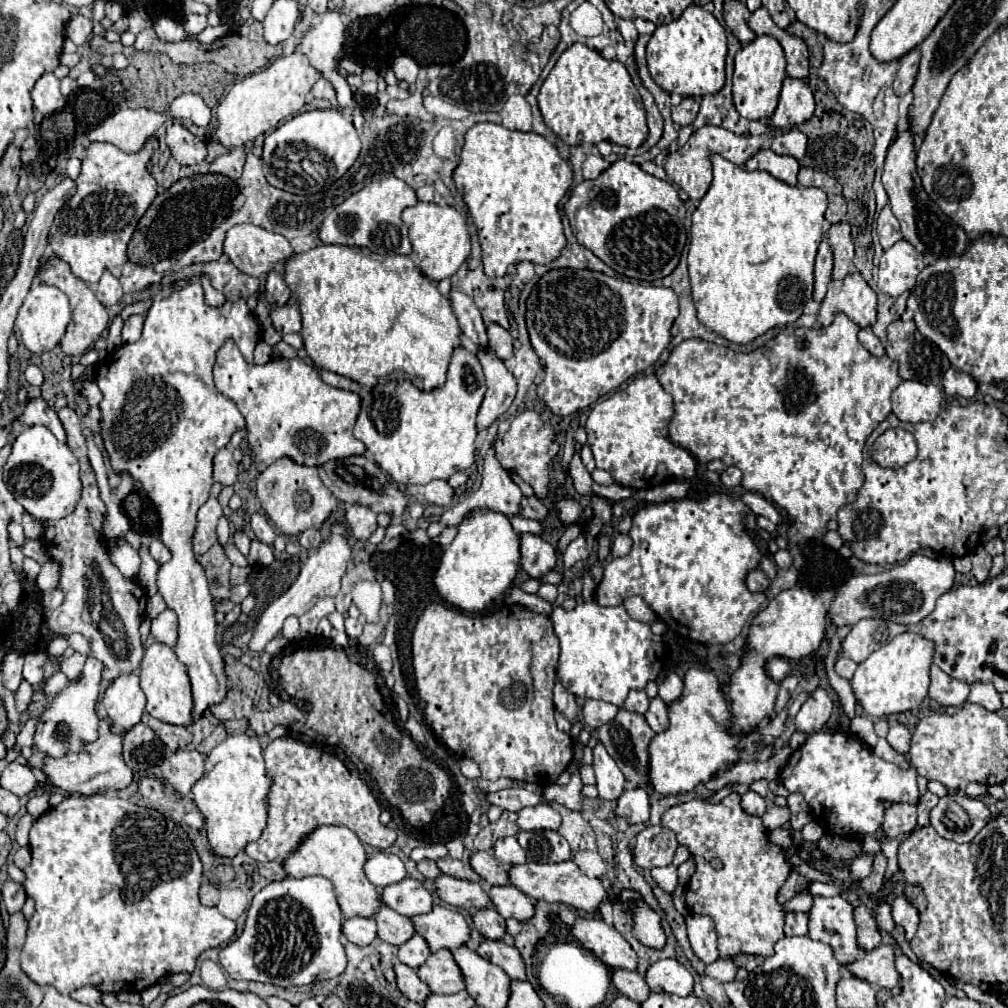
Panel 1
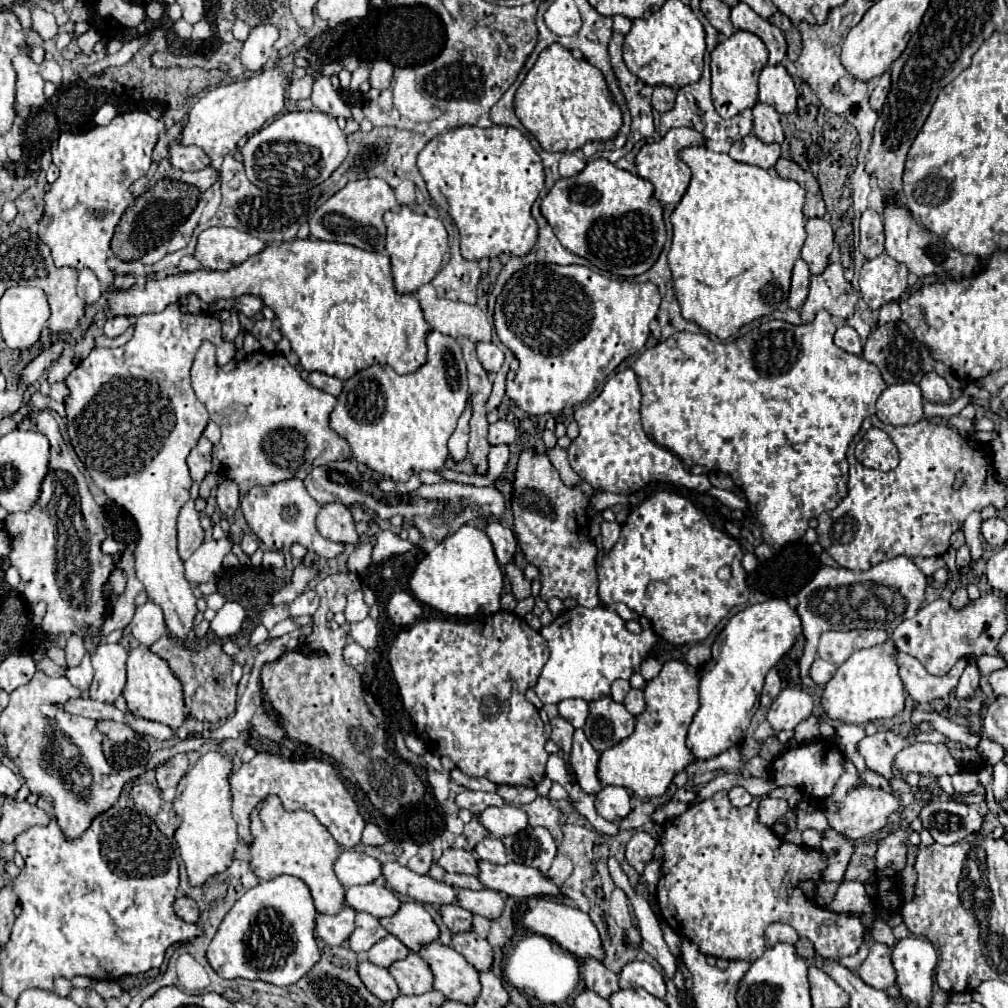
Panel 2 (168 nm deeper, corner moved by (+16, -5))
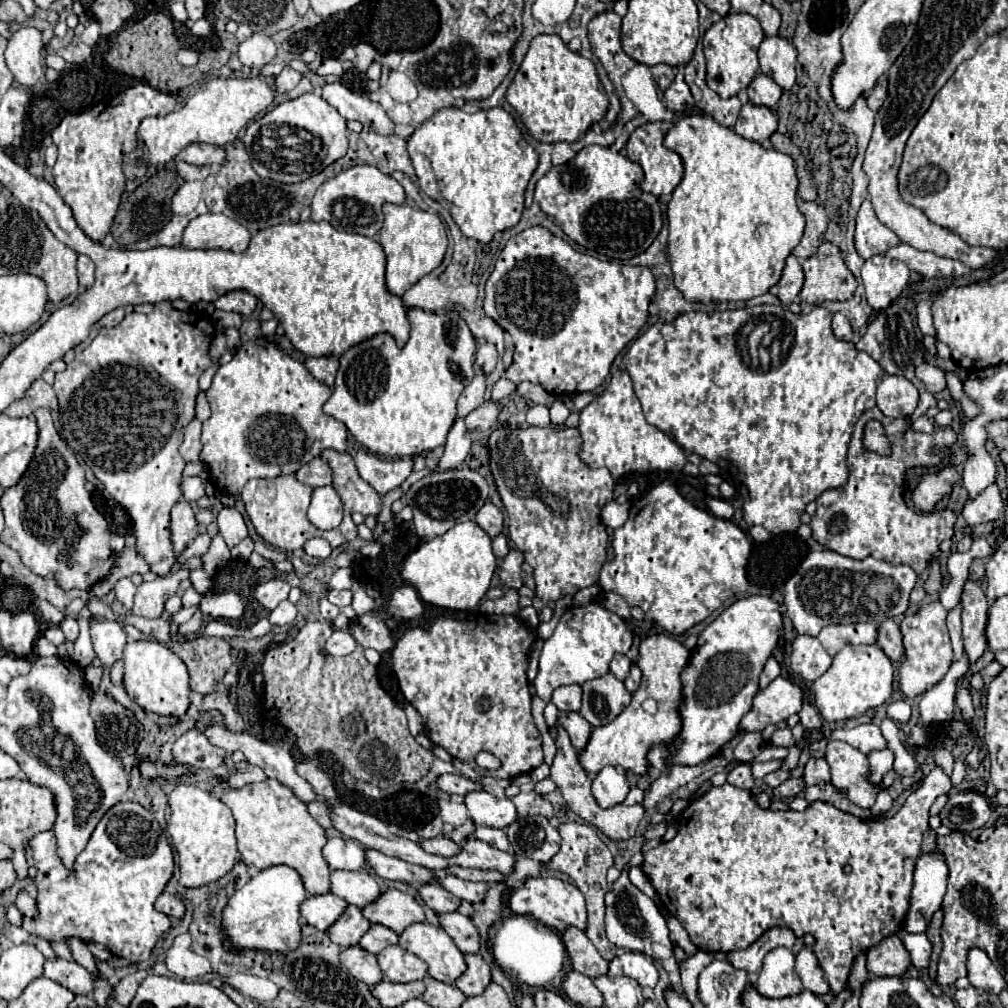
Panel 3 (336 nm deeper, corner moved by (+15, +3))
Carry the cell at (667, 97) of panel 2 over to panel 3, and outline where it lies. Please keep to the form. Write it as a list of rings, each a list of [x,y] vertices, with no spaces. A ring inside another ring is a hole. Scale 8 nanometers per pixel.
[[[665,64],[653,66],[651,74],[653,74],[653,78],[655,78],[655,82],[661,90],[667,90],[673,84],[673,78],[675,78],[675,70],[671,66],[665,66]]]

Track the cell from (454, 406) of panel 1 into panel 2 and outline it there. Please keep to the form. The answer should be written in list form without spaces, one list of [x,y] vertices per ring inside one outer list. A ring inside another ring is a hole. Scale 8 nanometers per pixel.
[[[430,330],[426,336],[426,346],[428,346],[426,364],[412,374],[400,376],[390,366],[384,364],[372,364],[356,372],[352,378],[344,382],[344,388],[338,396],[338,406],[330,414],[330,428],[348,440],[354,458],[396,482],[406,482],[414,472],[416,474],[420,474],[422,470],[438,472],[444,468],[444,462],[448,458],[446,448],[448,438],[454,432],[456,422],[468,402],[466,364],[456,338],[440,334],[438,330]]]

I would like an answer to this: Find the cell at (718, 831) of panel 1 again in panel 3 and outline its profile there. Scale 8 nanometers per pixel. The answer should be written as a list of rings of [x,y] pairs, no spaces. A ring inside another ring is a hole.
[[[935,766],[893,818],[863,822],[823,802],[813,802],[805,812],[763,810],[749,790],[731,784],[713,786],[681,812],[677,836],[671,842],[645,850],[641,870],[655,886],[669,914],[683,924],[691,942],[703,952],[745,950],[773,926],[787,926],[797,938],[811,932],[815,936],[813,952],[819,958],[831,994],[839,994],[845,988],[855,956],[903,928],[921,838],[929,828],[929,808],[937,796],[951,788],[951,778],[943,768]]]

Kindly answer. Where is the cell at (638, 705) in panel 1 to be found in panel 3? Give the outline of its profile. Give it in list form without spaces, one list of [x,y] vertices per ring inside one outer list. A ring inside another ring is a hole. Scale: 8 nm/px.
[[[617,654],[617,658],[613,658],[613,662],[611,662],[611,674],[621,682],[629,676],[629,668],[631,668],[631,662],[623,654]]]

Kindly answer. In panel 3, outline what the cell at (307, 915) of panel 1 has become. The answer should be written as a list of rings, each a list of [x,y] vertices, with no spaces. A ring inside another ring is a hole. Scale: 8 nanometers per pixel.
[[[271,866],[261,870],[243,888],[239,888],[227,902],[221,914],[221,928],[225,934],[223,948],[229,952],[257,950],[289,954],[301,944],[301,904],[307,898],[301,876],[289,866]]]

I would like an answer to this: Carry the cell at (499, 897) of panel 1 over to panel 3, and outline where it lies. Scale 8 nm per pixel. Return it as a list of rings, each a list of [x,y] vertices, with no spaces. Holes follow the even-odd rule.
[[[441,874],[439,884],[445,890],[449,890],[451,894],[455,894],[459,900],[467,900],[471,904],[483,902],[483,898],[487,894],[485,882],[469,882],[469,880],[461,880],[457,876],[451,876],[451,874]]]

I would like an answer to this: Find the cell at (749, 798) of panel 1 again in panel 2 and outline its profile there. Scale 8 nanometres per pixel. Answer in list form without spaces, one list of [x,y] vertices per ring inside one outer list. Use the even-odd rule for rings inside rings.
[[[736,786],[736,788],[732,788],[732,790],[728,792],[728,796],[730,796],[730,802],[732,802],[734,806],[738,806],[738,808],[742,808],[742,806],[748,806],[748,804],[752,802],[752,796],[750,796],[750,792],[748,792],[746,788],[742,788],[742,786]]]

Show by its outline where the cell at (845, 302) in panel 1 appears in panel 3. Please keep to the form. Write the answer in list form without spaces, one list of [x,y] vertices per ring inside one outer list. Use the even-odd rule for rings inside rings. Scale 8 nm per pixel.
[[[823,242],[817,254],[803,262],[803,270],[805,284],[799,298],[809,306],[819,306],[827,300],[843,302],[857,288],[855,276],[845,266],[839,248],[829,242]]]

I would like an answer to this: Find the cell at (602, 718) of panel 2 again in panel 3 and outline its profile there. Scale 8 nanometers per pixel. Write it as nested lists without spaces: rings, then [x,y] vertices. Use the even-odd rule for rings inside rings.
[[[609,672],[601,678],[583,684],[581,716],[593,728],[599,728],[615,720],[629,702],[631,702],[631,694],[625,690],[623,682],[613,678],[613,674]]]

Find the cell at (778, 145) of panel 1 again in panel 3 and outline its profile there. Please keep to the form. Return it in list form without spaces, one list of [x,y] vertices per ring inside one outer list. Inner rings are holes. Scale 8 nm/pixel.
[[[759,74],[747,88],[749,94],[749,102],[755,106],[765,106],[765,108],[773,108],[779,98],[781,98],[781,88],[773,82],[773,78]]]

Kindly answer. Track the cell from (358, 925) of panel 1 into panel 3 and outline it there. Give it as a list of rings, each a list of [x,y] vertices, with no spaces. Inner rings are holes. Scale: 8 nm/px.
[[[323,894],[323,896],[311,896],[301,904],[301,916],[307,924],[315,926],[317,930],[329,930],[339,916],[345,912],[347,902],[335,894]]]

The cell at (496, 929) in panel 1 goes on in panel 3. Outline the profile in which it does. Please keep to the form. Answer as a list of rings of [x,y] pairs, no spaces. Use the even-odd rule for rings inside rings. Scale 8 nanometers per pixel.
[[[427,884],[419,888],[419,894],[423,898],[423,902],[433,908],[437,914],[447,914],[447,912],[457,912],[461,906],[461,900],[457,896],[453,896],[451,892],[447,892],[443,886],[437,884]]]

